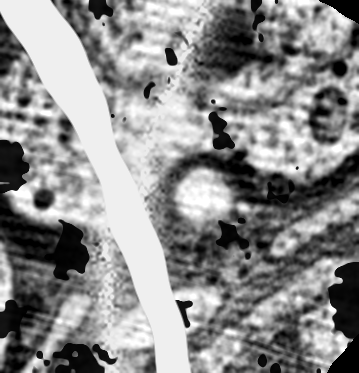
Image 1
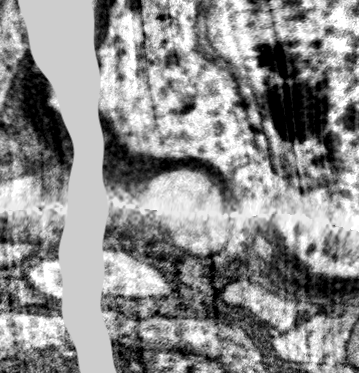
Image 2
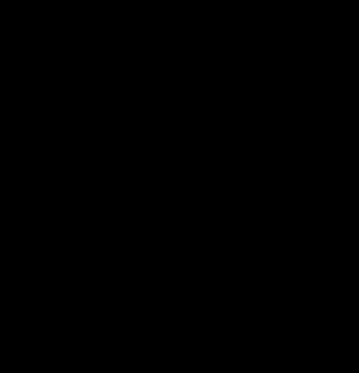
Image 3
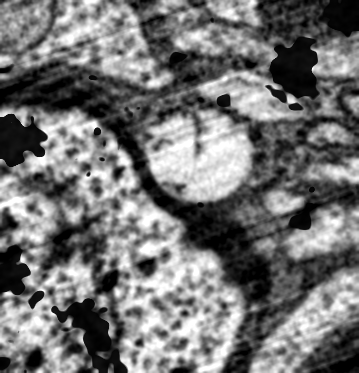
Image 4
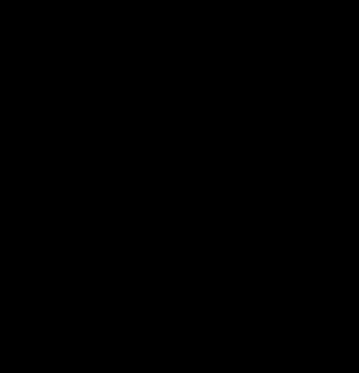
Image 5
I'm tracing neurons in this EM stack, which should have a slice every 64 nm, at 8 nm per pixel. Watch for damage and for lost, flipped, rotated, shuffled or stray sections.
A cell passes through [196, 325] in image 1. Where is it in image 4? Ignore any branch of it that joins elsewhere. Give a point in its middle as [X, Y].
[245, 92]

